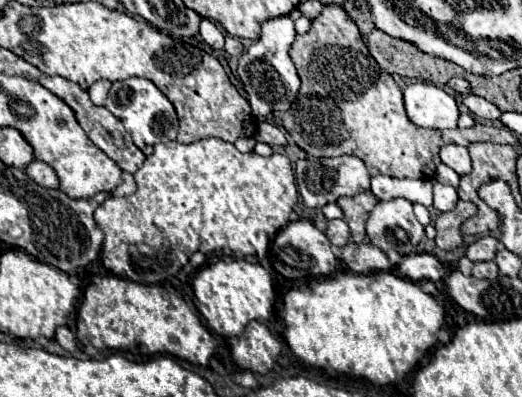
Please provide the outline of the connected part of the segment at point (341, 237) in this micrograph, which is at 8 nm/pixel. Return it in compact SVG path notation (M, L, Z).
M330 220L326 236L334 246L348 244L350 242L350 228L348 228L346 220Z

